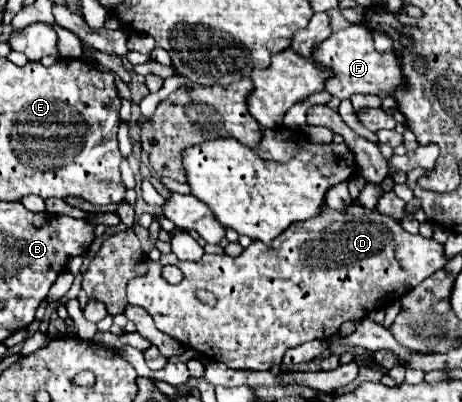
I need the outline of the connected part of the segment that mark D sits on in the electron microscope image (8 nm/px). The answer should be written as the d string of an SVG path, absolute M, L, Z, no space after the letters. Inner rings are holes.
M352 204L346 212L322 208L320 216L294 224L266 246L254 240L240 256L228 254L204 254L196 262L180 262L174 254L164 254L160 260L146 260L148 272L134 276L128 284L128 302L142 306L156 322L156 328L186 348L202 350L216 362L224 362L230 368L270 370L274 364L282 366L286 350L312 340L328 340L338 332L346 320L362 320L374 308L388 308L402 298L410 288L418 286L424 278L444 268L444 248L436 240L428 240L420 234L406 232L398 220ZM164 264L176 264L184 272L184 280L176 286L158 282L158 270ZM208 290L216 296L216 306L208 306L198 300L196 292Z

